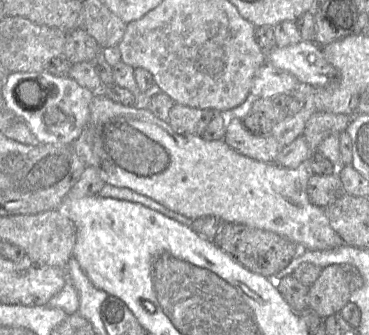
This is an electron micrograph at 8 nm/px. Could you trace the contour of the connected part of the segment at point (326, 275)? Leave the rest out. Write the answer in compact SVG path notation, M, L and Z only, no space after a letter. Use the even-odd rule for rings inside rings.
M338 264L328 265L322 268L318 278L309 286L308 307L322 318L339 313L349 302L350 288L348 275L343 267Z

